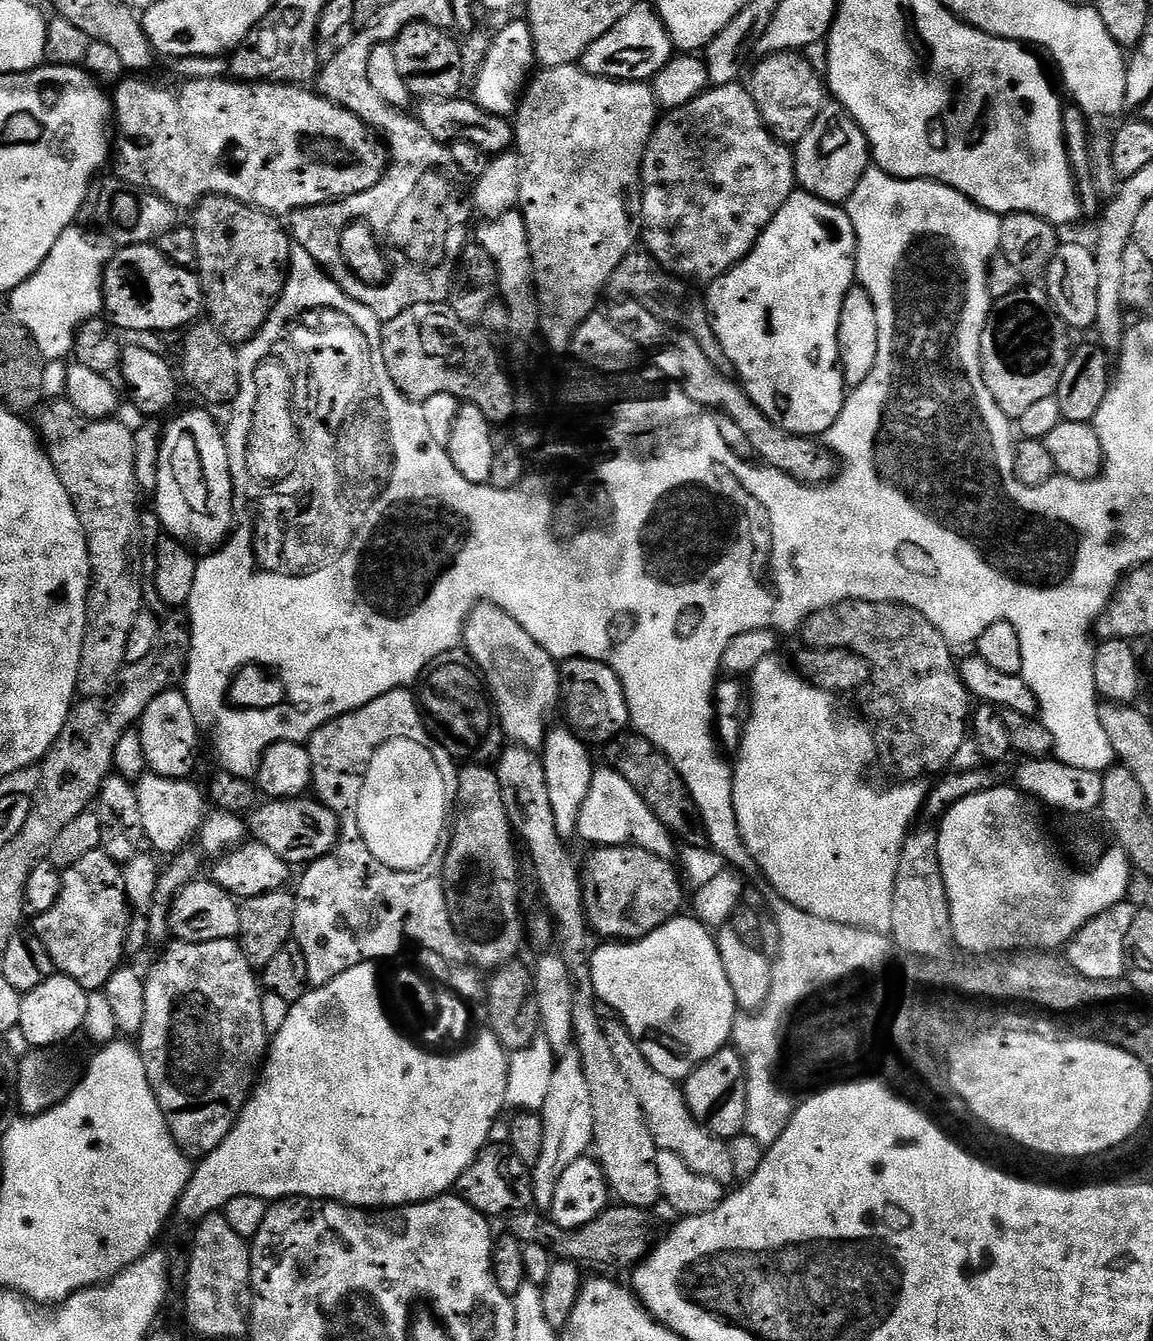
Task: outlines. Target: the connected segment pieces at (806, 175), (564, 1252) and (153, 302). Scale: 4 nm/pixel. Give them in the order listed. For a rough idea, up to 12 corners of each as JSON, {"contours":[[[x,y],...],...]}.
{"contours":[[[825,103],[794,155],[797,185],[847,202],[870,167],[849,112]],[[619,1202],[580,1228],[517,1212],[511,1235],[557,1261],[631,1269],[652,1251],[649,1209]],[[155,243],[104,265],[104,312],[121,333],[172,332],[205,311],[193,269]]]}

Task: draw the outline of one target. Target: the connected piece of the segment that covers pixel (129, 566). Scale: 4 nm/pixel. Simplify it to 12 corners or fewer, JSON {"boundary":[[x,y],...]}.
{"boundary":[[67,399],[38,435],[92,563],[76,690],[103,696],[145,607],[134,432]]}

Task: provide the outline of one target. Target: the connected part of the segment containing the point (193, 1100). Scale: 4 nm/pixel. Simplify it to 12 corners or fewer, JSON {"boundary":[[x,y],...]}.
{"boundary":[[236,940],[147,969],[138,1047],[170,1134],[203,1158],[268,1055]]}

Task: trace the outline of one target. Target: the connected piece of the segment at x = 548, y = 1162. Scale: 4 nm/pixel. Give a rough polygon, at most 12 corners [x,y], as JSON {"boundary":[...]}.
{"boundary":[[579,1051],[559,1057],[532,1168],[537,1209],[593,1147],[594,1102]]}

